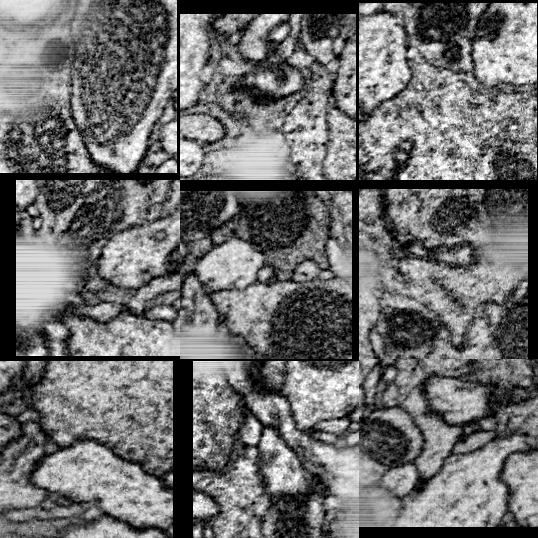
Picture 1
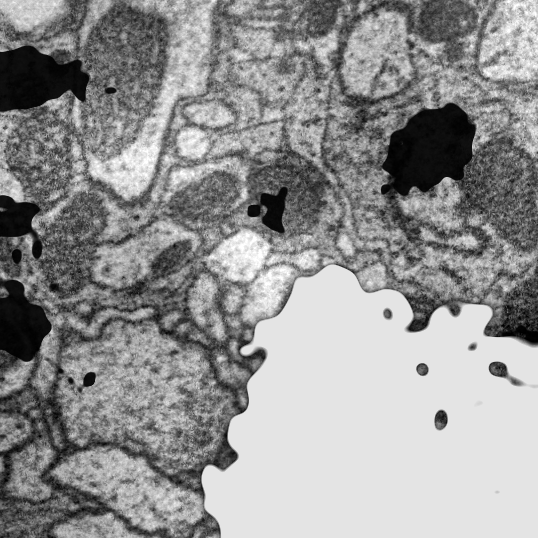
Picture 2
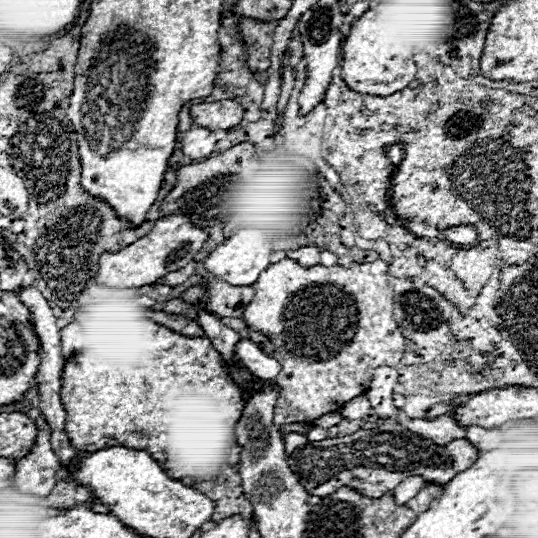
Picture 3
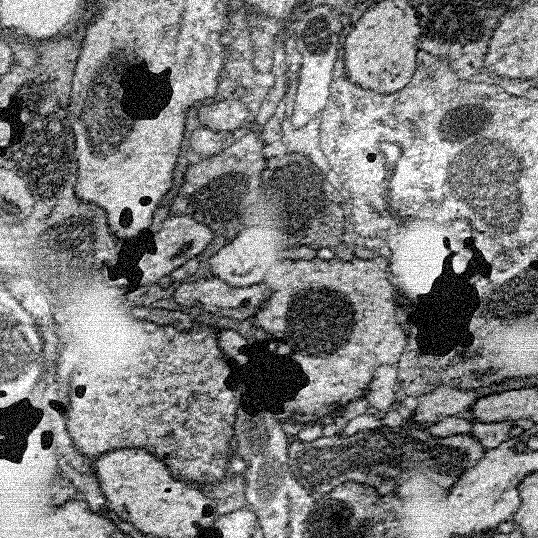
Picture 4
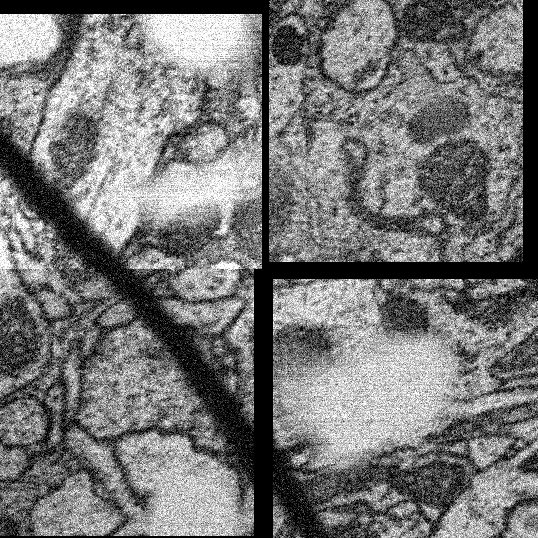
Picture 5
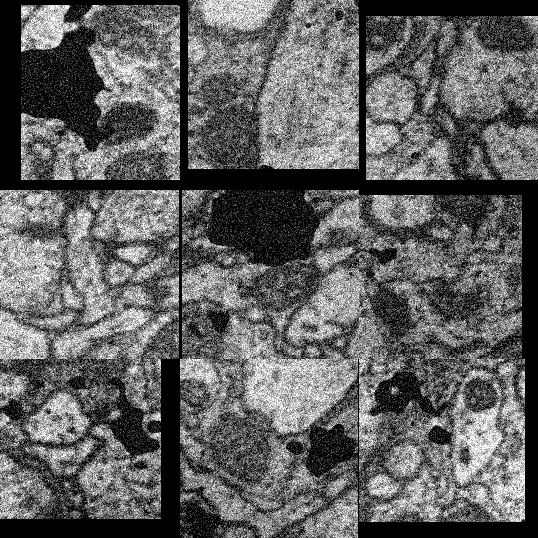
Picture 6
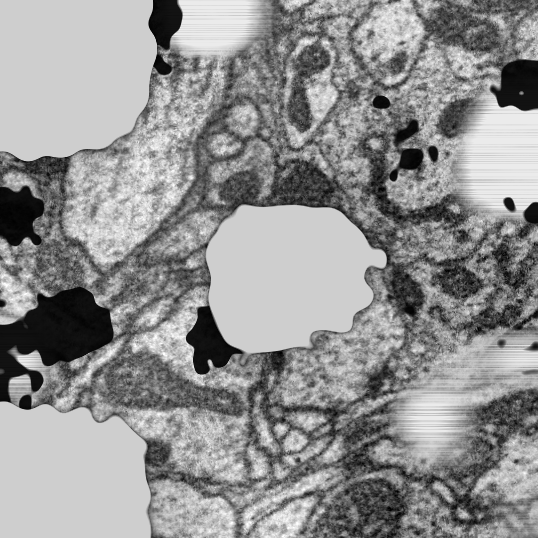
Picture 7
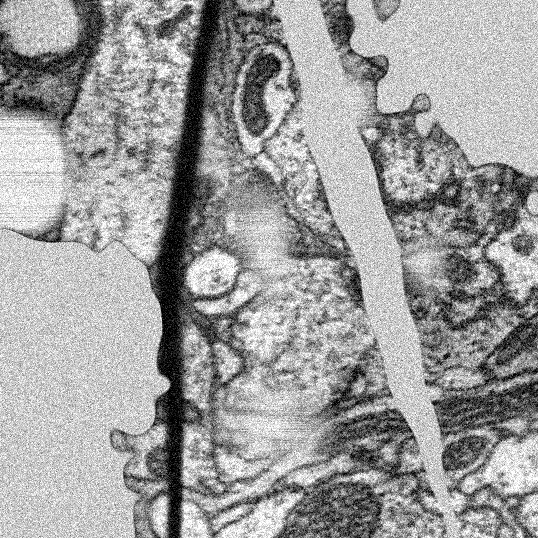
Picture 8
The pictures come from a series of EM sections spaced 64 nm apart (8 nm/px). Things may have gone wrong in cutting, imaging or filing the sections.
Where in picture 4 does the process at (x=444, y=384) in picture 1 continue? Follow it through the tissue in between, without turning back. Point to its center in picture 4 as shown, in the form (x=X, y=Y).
(x=535, y=403)

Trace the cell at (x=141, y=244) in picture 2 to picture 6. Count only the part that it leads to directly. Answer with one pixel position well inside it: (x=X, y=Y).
(x=0, y=389)

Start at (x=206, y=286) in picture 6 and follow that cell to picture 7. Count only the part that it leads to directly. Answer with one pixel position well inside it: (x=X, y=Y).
(x=458, y=460)

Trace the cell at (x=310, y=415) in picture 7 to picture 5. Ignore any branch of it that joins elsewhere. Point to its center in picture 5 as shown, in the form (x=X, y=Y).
(x=301, y=456)

